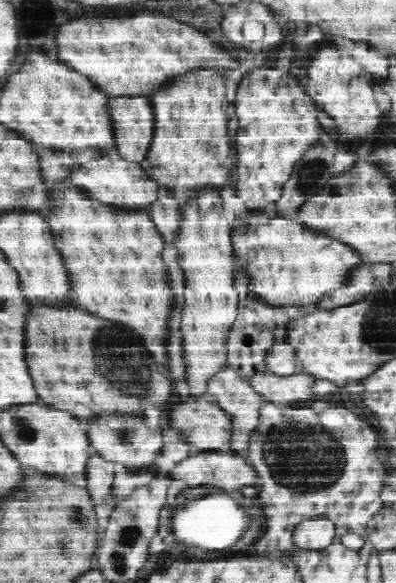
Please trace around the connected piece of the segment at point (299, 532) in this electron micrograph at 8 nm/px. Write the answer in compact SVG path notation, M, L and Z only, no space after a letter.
M327 519L305 520L299 524L293 532L291 540L295 546L295 552L301 550L319 551L327 547L335 537L335 524Z

